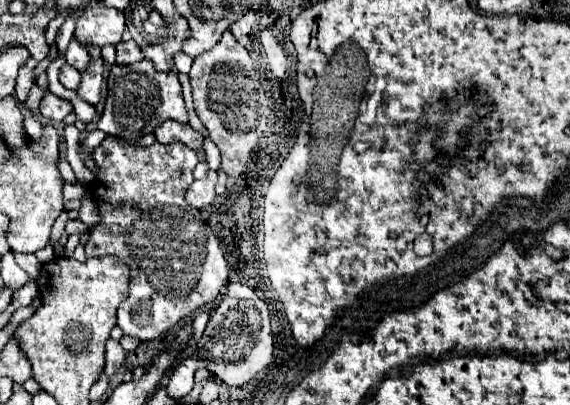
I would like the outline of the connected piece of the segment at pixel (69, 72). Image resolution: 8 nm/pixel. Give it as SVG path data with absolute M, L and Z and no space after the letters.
M65 64L65 66L61 68L61 72L59 72L59 80L61 80L61 84L63 84L67 90L77 90L77 88L79 88L79 82L81 82L81 72L75 70L73 66Z

